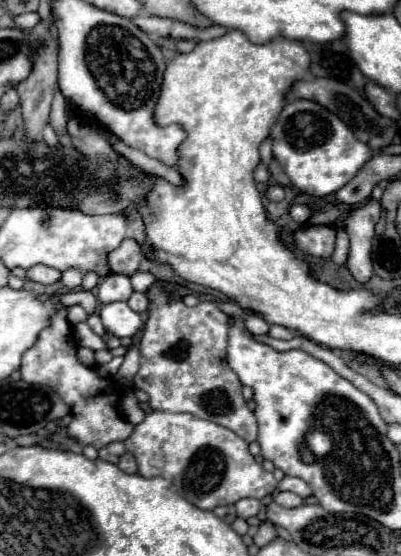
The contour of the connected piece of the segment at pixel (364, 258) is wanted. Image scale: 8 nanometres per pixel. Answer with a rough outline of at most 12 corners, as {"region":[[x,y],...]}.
{"region":[[380,203],[354,207],[350,235],[348,271],[358,283],[374,275],[372,241]]}

